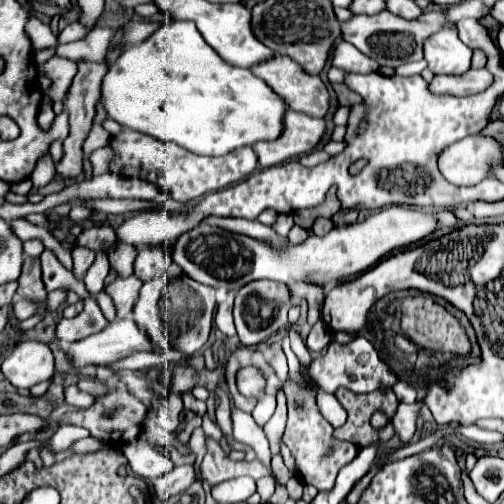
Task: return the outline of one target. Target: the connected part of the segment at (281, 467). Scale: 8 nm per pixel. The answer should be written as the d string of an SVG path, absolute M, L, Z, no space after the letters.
M281 454L274 456L274 473L277 474L277 479L280 484L286 485L286 483L293 477L293 473L285 466Z

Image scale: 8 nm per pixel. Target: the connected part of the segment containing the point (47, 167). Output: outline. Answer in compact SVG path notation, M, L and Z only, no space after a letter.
M44 153L44 155L40 157L40 161L36 163L30 179L32 179L34 187L42 187L42 185L46 185L46 183L54 177L54 173L56 173L56 171L54 171L54 161L52 161L50 153Z

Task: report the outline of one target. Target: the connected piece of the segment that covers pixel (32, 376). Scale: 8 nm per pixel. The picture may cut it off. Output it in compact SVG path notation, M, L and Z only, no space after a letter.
M20 341L2 363L2 373L18 389L46 381L54 373L52 351L42 341Z

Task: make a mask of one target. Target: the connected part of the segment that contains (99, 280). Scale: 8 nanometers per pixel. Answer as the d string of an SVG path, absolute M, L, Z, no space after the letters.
M104 251L98 252L94 263L83 278L86 289L90 293L102 291L104 288L104 279L108 275L109 270L110 264L107 253Z

